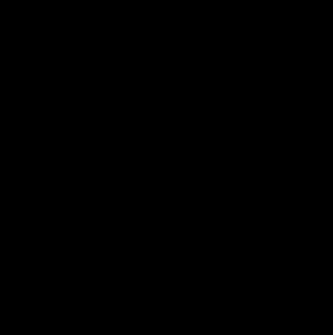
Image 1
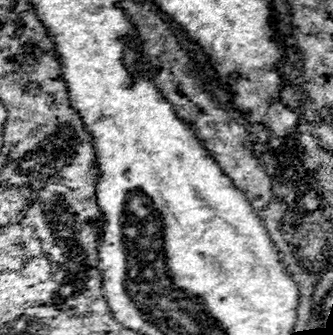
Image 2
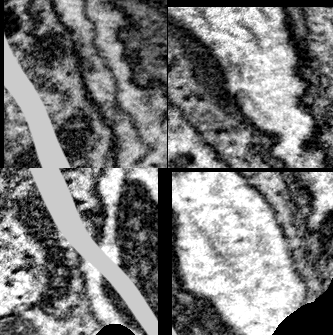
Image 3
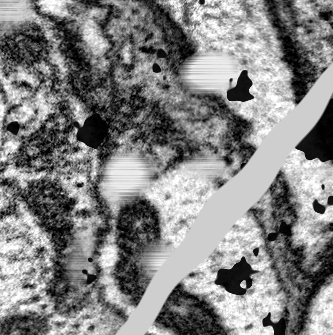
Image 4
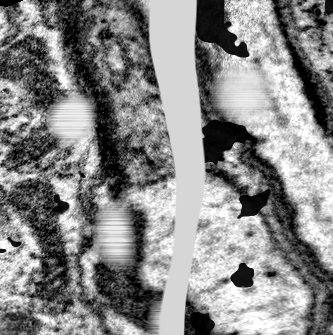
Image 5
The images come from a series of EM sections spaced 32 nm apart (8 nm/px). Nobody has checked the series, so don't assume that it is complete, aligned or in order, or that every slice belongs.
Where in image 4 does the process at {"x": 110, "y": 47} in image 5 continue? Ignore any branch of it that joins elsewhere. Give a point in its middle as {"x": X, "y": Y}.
{"x": 126, "y": 50}

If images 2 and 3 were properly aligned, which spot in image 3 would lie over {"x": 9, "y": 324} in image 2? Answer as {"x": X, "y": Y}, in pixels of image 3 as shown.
{"x": 0, "y": 326}

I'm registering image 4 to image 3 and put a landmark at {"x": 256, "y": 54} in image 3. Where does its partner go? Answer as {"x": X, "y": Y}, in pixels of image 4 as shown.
{"x": 232, "y": 37}

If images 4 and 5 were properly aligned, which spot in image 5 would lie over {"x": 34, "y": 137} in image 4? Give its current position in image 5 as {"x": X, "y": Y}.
{"x": 24, "y": 144}

